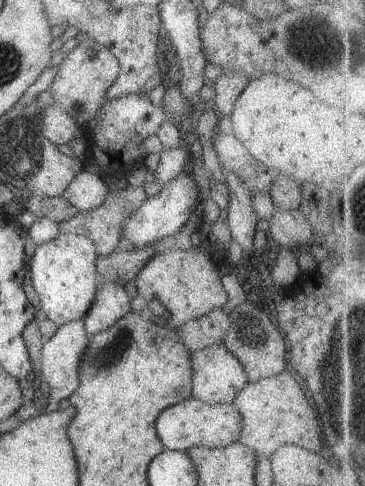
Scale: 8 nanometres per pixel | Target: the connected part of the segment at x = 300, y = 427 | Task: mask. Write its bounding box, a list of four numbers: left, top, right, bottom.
[231,370,327,457]

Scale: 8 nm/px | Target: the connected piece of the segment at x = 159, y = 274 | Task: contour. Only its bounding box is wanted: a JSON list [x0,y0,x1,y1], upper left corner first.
[133,248,226,325]

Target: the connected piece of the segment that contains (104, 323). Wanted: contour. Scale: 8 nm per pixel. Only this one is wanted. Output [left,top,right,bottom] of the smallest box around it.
[81,276,131,336]

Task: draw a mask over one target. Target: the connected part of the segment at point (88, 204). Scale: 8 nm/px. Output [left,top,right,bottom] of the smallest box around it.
[62,169,108,211]

